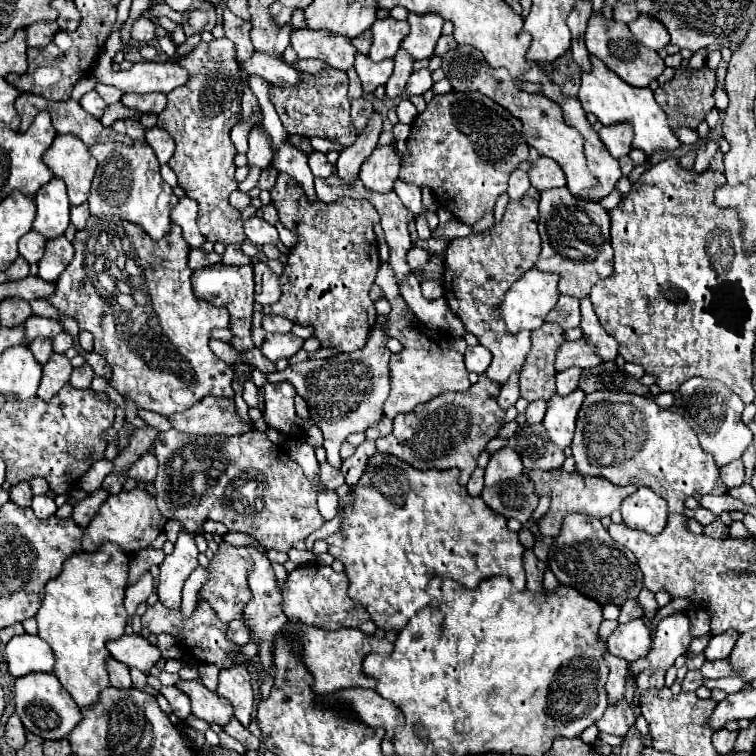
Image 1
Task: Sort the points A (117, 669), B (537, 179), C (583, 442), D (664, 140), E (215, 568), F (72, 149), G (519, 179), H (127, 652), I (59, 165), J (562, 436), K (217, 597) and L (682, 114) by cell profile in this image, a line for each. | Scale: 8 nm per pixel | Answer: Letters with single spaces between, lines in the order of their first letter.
A
B
C
D
E K
F I
G
H
J
L

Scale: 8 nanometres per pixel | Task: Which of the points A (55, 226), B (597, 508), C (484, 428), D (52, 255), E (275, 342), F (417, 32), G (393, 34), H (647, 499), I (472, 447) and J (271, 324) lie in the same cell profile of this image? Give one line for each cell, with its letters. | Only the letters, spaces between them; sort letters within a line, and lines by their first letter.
A
B
C I
D
E
F
G
H
J

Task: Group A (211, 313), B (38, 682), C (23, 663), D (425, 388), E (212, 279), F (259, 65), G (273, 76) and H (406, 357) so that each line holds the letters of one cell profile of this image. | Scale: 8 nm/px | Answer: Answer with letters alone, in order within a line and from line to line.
A
B
C
D H
E
F G

